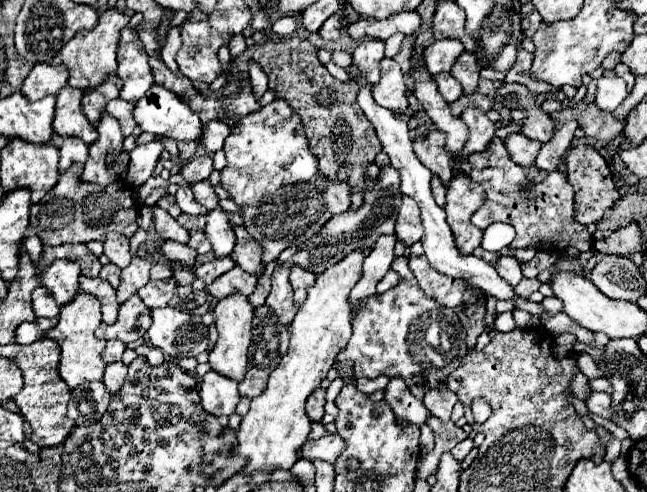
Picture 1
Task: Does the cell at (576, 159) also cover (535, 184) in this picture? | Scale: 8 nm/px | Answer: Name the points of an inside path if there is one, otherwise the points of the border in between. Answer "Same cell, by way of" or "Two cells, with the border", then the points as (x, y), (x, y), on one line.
Two cells, with the border (563, 169), (565, 174), (568, 176), (568, 181), (572, 184), (575, 193), (574, 215), (576, 221), (586, 226)

